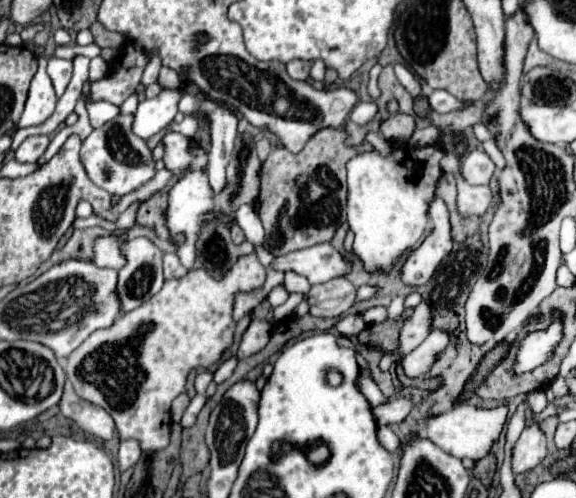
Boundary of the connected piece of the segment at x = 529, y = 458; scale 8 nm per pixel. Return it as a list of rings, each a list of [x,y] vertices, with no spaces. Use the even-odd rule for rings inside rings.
[[[531,424],[523,430],[515,450],[513,450],[513,472],[521,474],[521,472],[529,472],[533,470],[537,464],[541,464],[541,460],[547,456],[547,442],[545,442],[545,434],[541,432],[539,424]]]

